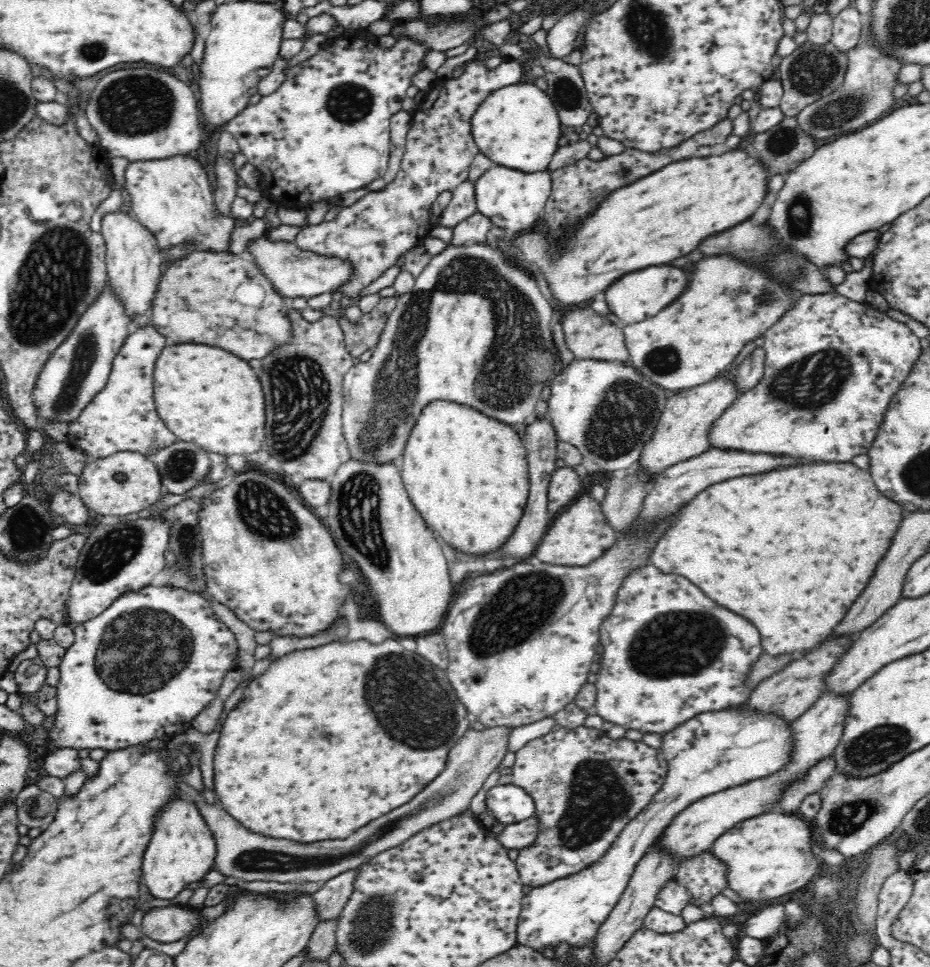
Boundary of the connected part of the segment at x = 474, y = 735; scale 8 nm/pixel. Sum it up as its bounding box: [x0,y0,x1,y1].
[194,727,510,884]

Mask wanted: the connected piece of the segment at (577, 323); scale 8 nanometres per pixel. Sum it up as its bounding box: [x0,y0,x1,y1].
[562,310,629,363]

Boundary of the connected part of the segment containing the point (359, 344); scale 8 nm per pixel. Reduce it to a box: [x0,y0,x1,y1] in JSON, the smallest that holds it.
[329,296,396,359]

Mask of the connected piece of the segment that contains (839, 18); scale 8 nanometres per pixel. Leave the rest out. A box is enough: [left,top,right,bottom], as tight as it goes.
[831,6,863,53]

